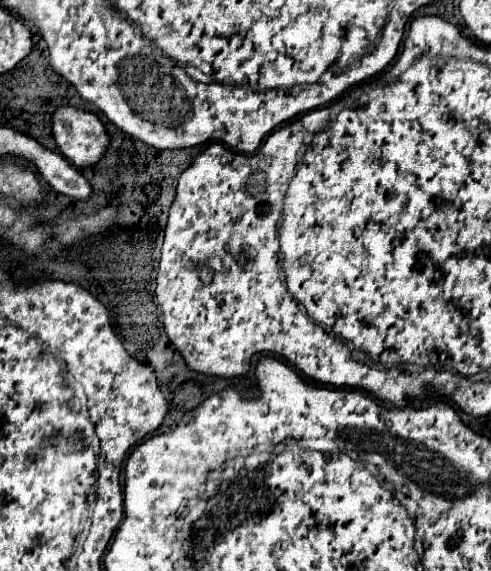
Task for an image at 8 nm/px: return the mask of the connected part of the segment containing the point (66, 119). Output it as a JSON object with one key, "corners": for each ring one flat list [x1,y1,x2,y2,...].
{"corners":[[58,107,52,113,52,137,76,167,94,165,108,147,108,135,102,121,76,107]]}

